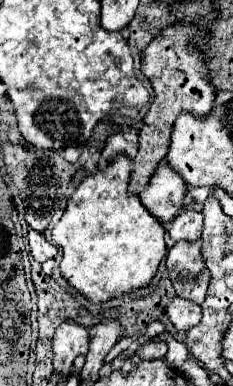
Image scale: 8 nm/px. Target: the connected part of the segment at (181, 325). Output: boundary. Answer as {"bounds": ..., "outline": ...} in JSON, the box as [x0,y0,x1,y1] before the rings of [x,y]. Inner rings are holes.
{"bounds":[166,295,202,331],"outline":[[[176,295],[174,299],[168,301],[166,315],[178,331],[188,331],[188,327],[194,327],[200,321],[202,307],[198,303],[194,303],[192,299],[184,299],[184,297]]]}

